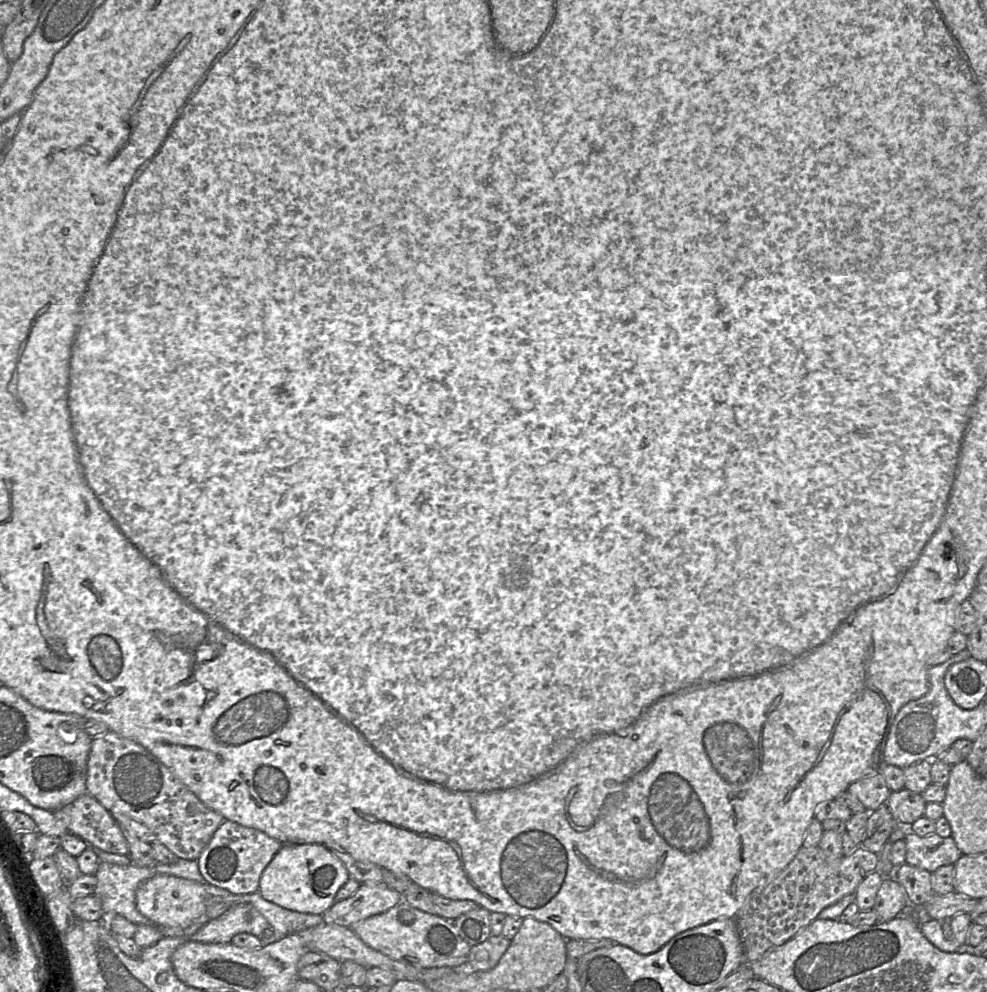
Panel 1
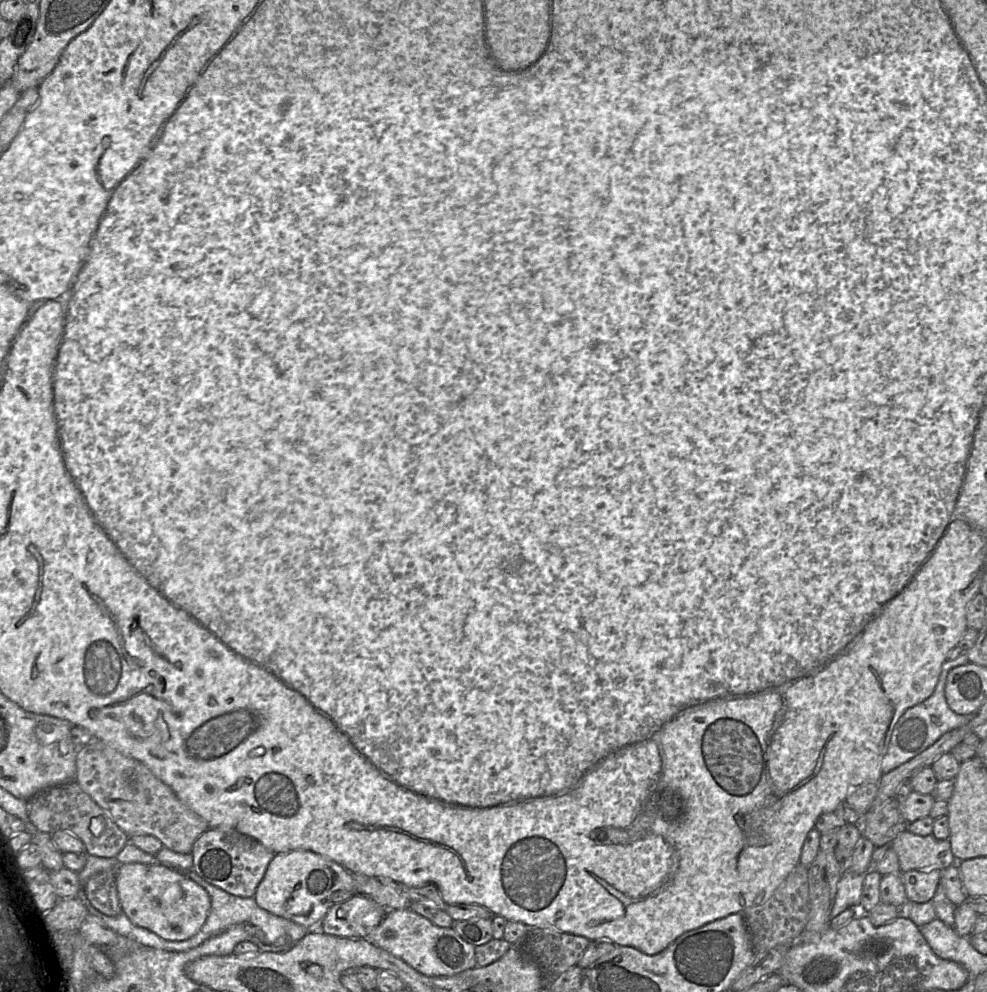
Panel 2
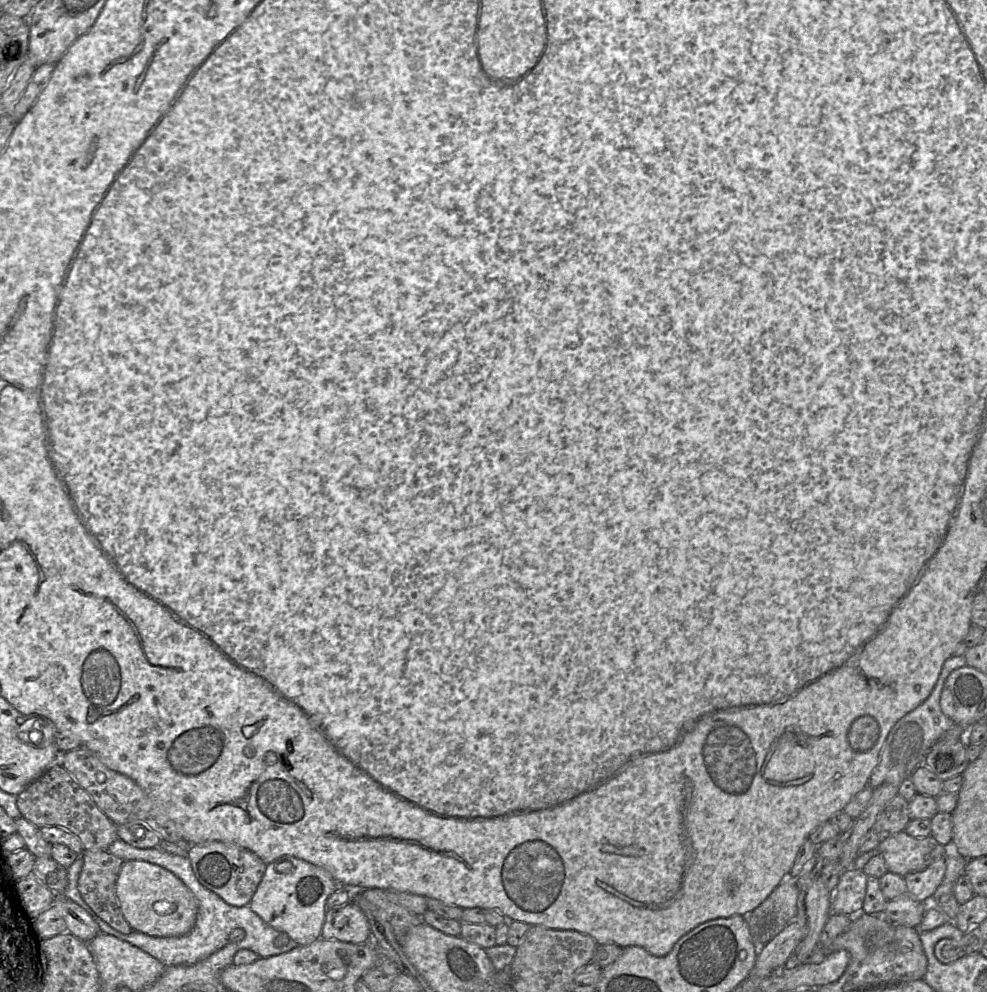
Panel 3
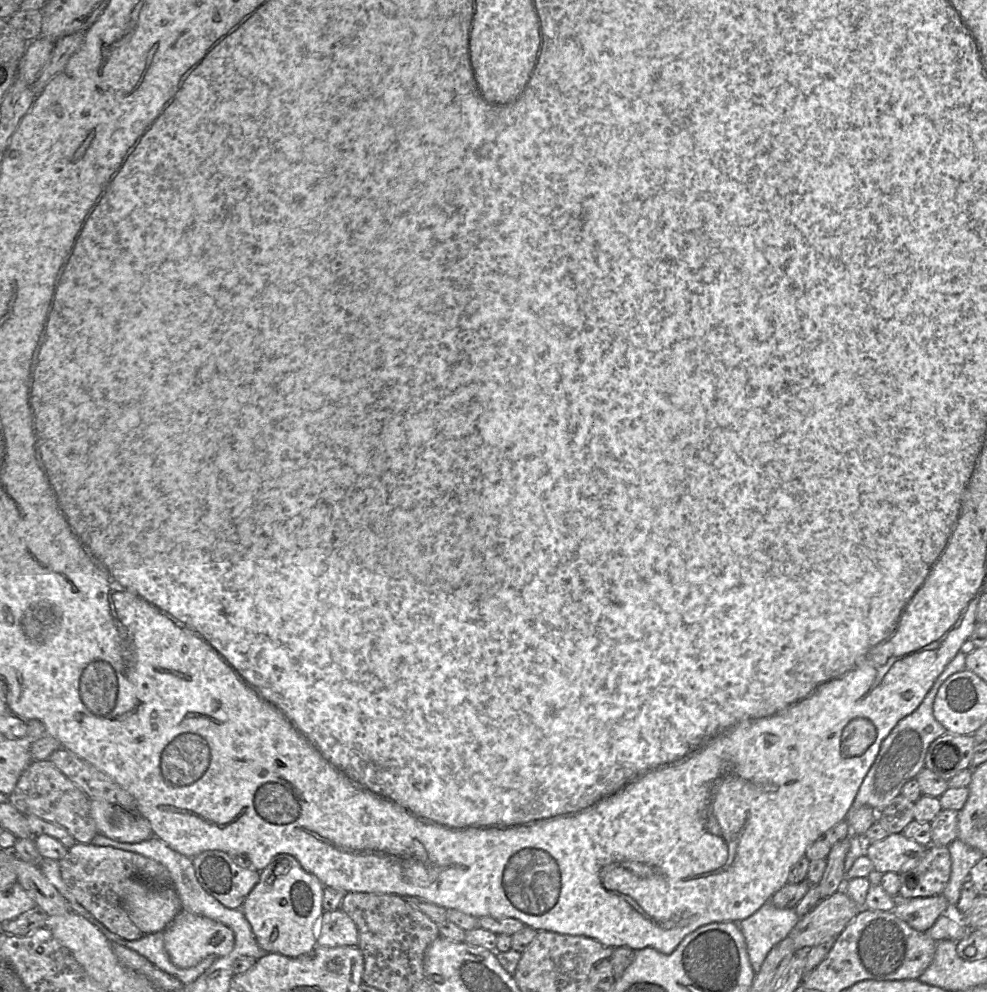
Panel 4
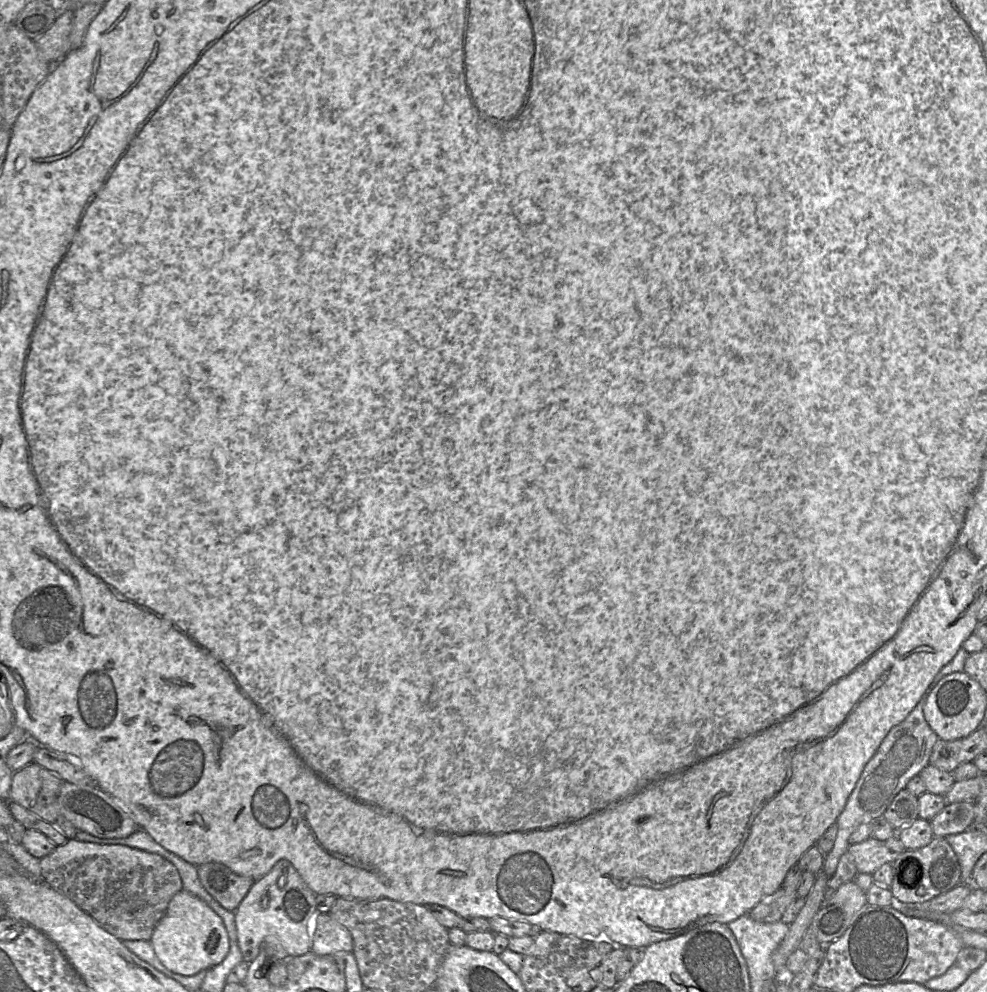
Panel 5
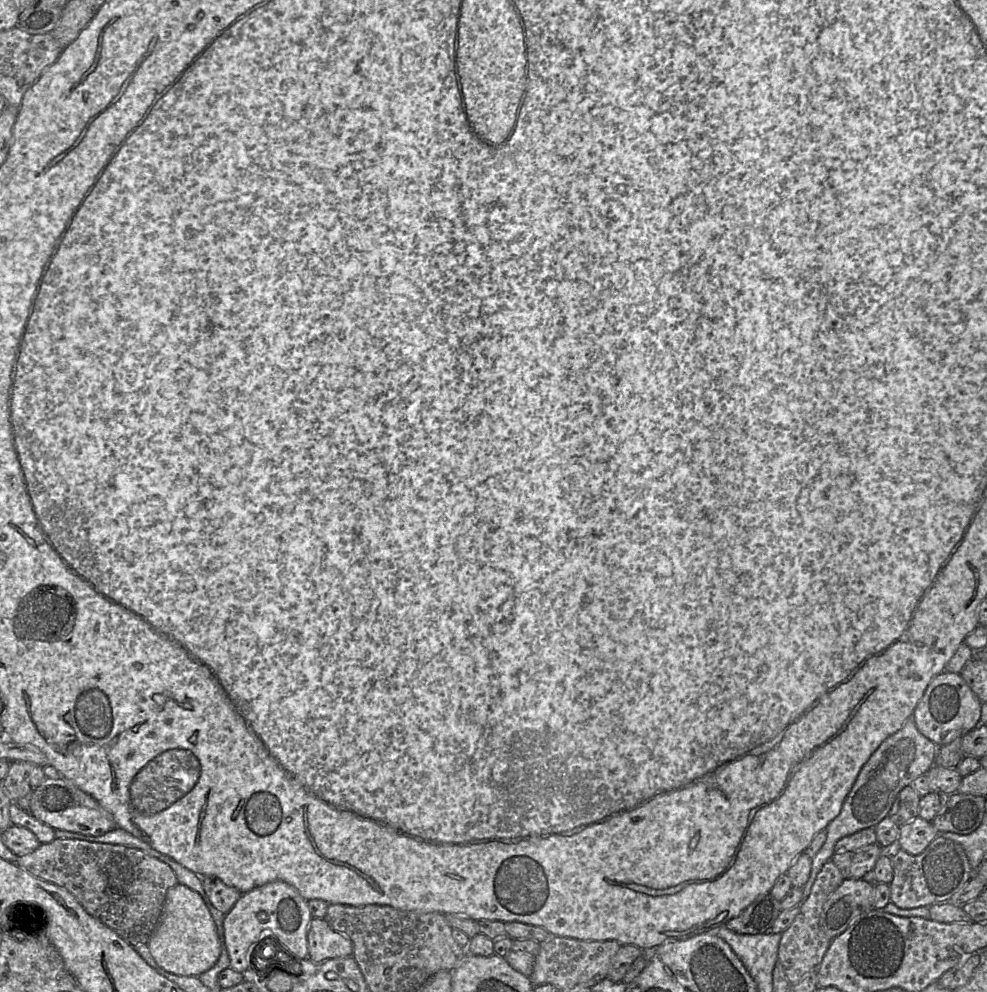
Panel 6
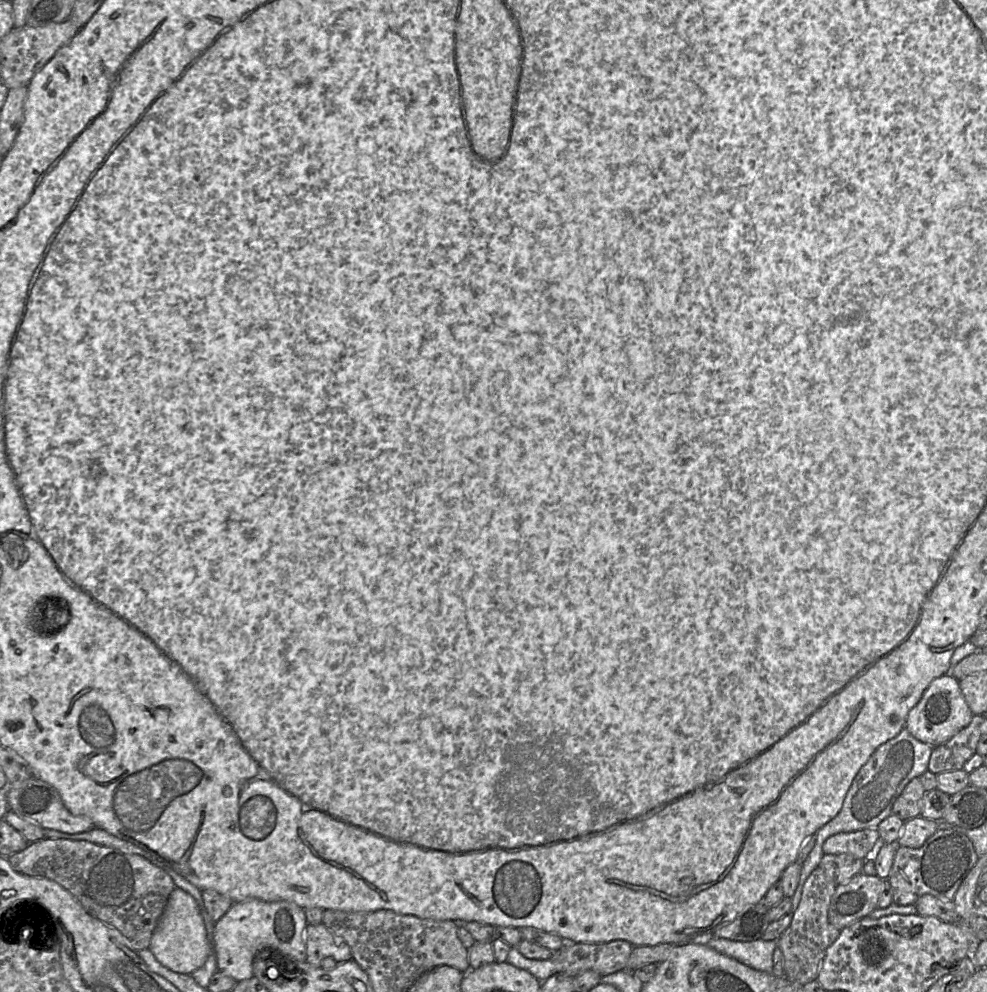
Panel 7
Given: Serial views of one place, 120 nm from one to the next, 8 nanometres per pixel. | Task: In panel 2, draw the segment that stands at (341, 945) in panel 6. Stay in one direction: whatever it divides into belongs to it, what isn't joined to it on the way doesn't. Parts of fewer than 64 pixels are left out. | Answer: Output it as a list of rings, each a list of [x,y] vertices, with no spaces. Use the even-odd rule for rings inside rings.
[[[356,894],[345,902],[333,904],[319,923],[318,930],[337,937],[367,938],[383,921],[387,911],[370,897]]]

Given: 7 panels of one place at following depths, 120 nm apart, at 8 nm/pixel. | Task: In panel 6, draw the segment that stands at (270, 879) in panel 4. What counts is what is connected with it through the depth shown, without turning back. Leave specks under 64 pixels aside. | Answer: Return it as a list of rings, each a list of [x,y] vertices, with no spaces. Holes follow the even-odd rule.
[[[272,881],[242,894],[223,921],[224,944],[229,956],[229,968],[242,974],[246,973],[253,955],[261,950],[262,961],[267,963],[267,967],[274,966],[273,962],[279,957],[273,956],[280,947],[273,942],[279,942],[286,947],[291,953],[291,959],[307,958],[307,931],[311,919],[307,901],[286,882]]]

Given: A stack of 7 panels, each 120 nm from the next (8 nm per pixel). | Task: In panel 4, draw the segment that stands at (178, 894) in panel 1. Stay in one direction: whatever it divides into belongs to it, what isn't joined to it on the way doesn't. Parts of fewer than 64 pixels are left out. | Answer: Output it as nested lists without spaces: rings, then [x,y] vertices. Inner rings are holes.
[[[137,878],[121,884],[121,904],[143,935],[164,931],[183,910],[172,886],[156,888]]]

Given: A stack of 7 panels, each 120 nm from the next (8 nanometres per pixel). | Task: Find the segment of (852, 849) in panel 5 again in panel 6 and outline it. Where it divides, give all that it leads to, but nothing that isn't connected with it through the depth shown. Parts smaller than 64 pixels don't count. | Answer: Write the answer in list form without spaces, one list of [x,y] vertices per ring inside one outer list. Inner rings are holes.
[[[878,843],[844,853],[835,853],[831,861],[837,866],[844,879],[862,879],[873,870],[878,858],[889,849],[881,847]]]

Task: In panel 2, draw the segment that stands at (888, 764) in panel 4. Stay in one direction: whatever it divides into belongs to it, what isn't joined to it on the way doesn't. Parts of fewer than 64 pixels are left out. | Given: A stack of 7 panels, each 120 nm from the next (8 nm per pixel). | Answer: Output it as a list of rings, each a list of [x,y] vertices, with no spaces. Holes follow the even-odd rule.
[[[963,653],[953,661],[944,661],[937,684],[930,697],[922,703],[907,709],[898,719],[892,731],[887,752],[881,762],[883,774],[914,758],[935,743],[943,734],[965,725],[970,720],[970,715],[960,715],[953,712],[945,699],[946,679],[949,671],[967,663],[970,663],[968,656]]]

